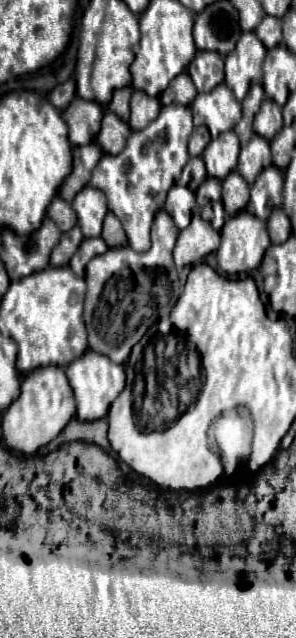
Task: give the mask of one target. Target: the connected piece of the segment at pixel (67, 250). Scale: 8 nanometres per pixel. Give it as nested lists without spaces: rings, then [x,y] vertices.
[[[74,226],[70,232],[64,232],[58,246],[52,250],[50,254],[50,266],[66,266],[68,260],[72,258],[72,254],[76,252],[76,248],[82,242],[82,232],[79,226]]]

